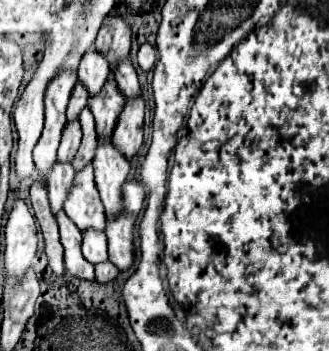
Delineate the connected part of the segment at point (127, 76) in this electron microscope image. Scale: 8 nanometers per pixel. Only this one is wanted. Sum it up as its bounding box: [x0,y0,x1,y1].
[115,59,141,99]

